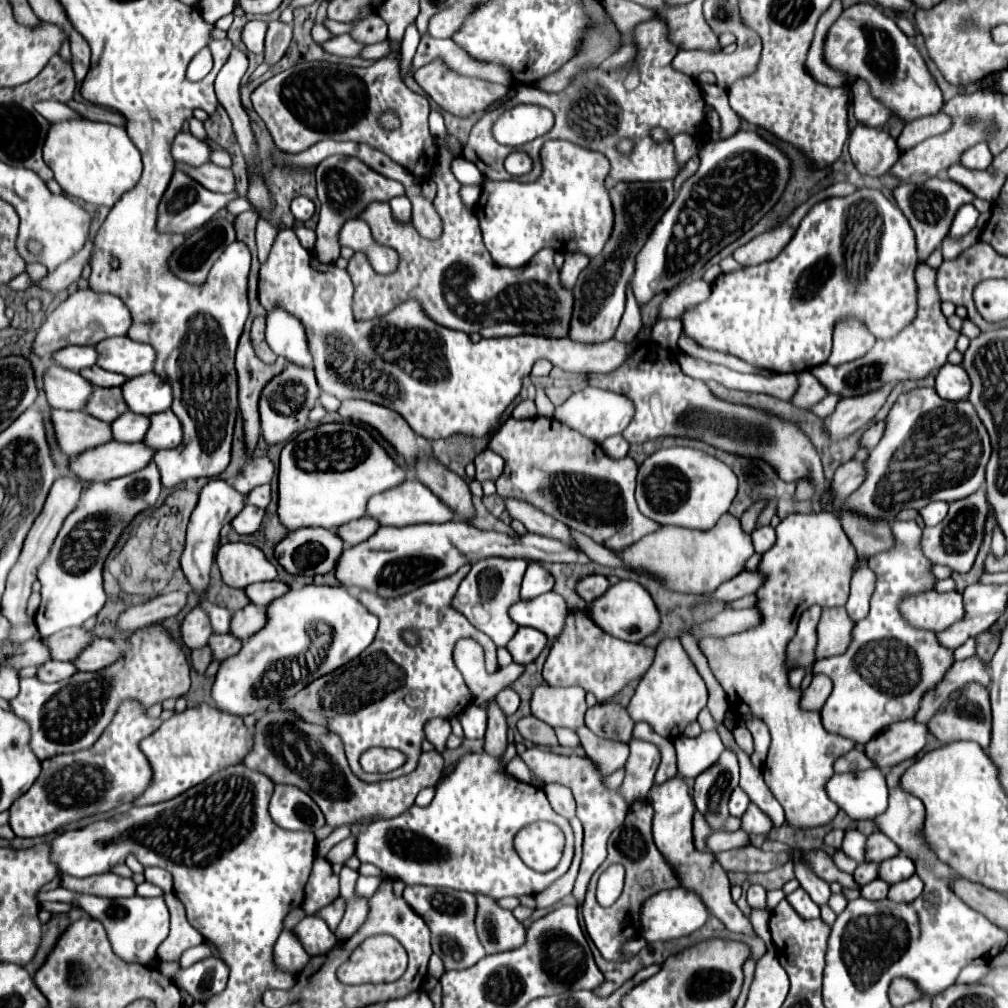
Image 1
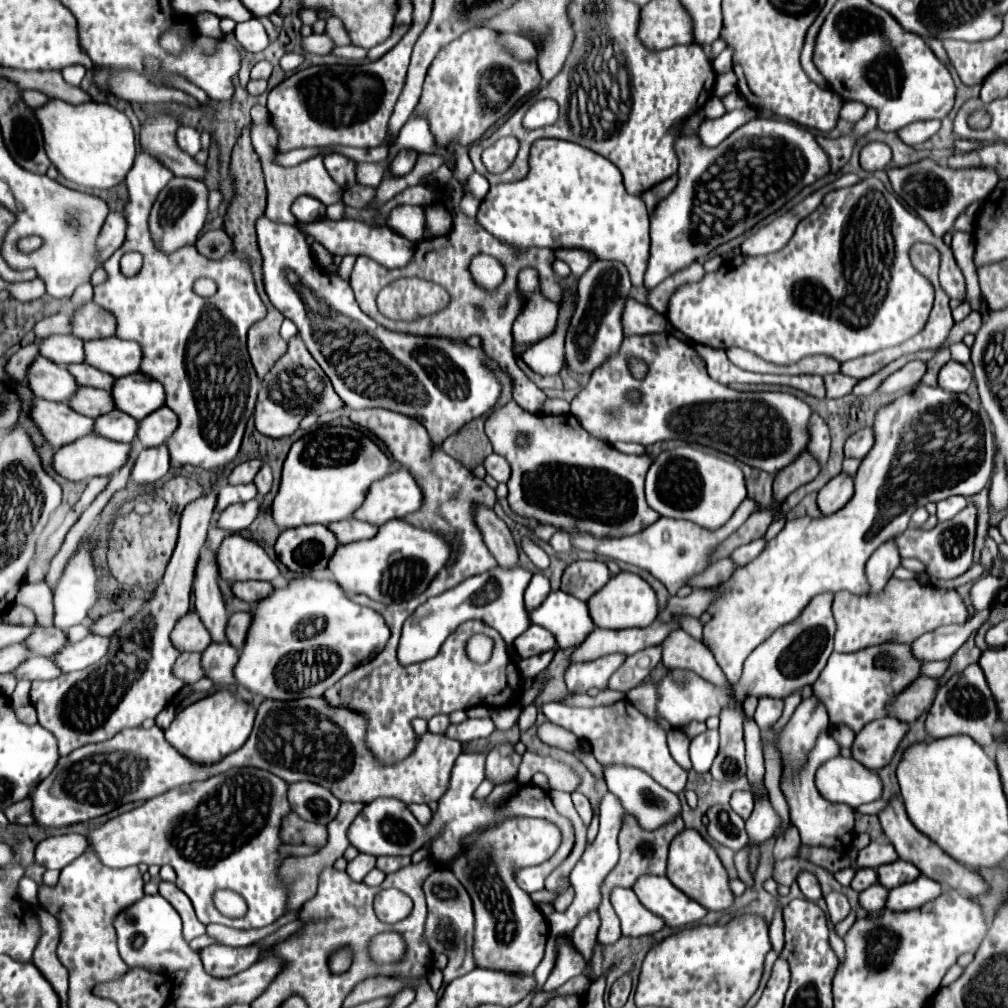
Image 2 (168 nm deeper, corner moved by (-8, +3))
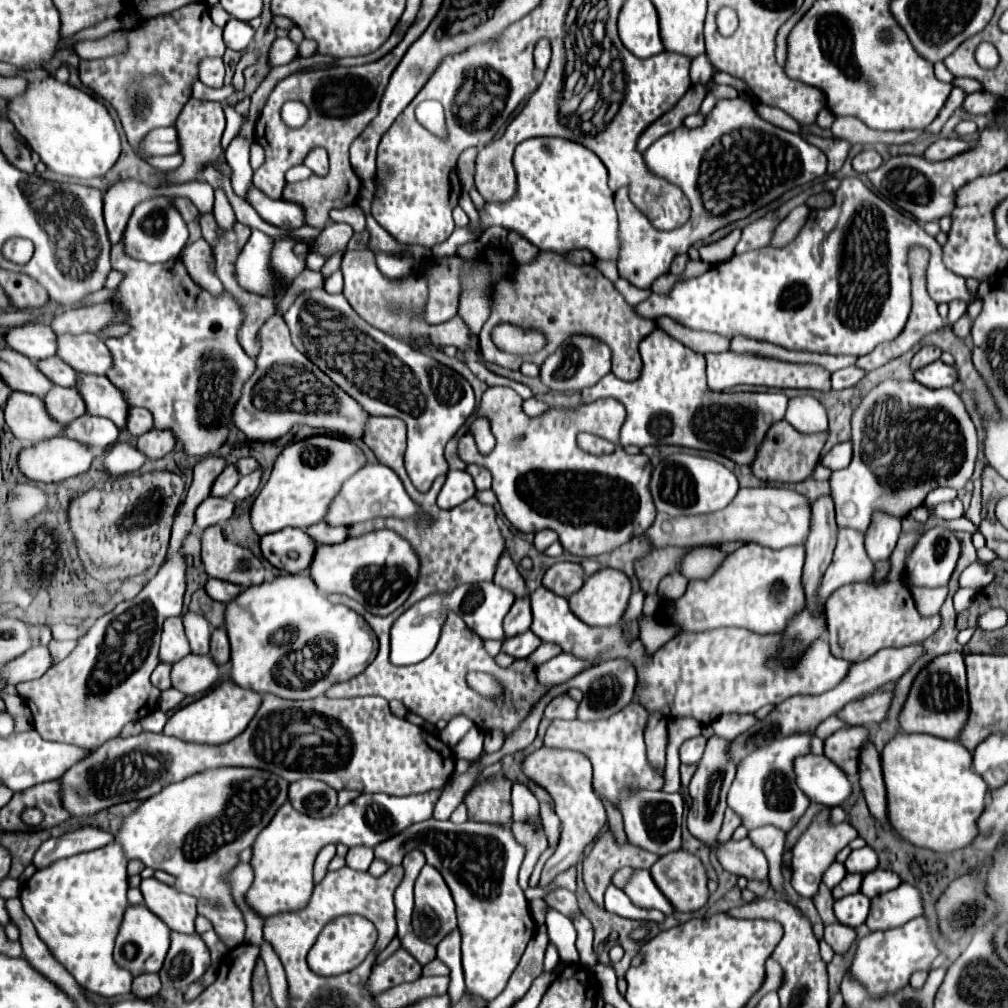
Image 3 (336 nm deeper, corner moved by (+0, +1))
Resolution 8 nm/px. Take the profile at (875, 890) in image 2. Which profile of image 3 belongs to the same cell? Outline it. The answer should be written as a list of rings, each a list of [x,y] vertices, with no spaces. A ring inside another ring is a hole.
[[[860,892],[844,896],[844,898],[834,902],[834,912],[836,912],[836,918],[838,918],[840,924],[856,928],[856,926],[864,924],[866,918],[868,918],[870,898],[860,894]]]

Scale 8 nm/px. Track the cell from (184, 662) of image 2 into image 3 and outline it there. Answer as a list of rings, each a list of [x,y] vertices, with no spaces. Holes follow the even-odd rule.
[[[166,662],[158,664],[156,670],[152,672],[152,678],[150,678],[152,684],[154,684],[156,688],[160,688],[160,690],[168,690],[168,688],[172,688],[170,672],[172,672],[172,664],[166,664]]]

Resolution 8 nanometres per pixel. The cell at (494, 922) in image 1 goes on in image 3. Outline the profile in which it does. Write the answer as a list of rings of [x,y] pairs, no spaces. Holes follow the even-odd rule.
[[[424,820],[420,824],[410,826],[404,834],[390,838],[374,848],[376,858],[384,860],[388,866],[400,866],[402,858],[410,850],[422,850],[426,854],[426,862],[434,866],[446,880],[458,910],[458,930],[462,934],[462,966],[466,976],[466,990],[486,1002],[494,1000],[508,984],[514,968],[518,966],[528,942],[536,934],[536,922],[530,914],[528,900],[518,886],[518,870],[522,866],[526,848],[514,838],[512,822],[494,824],[494,822],[474,822],[468,820],[464,824],[454,824],[452,820]]]

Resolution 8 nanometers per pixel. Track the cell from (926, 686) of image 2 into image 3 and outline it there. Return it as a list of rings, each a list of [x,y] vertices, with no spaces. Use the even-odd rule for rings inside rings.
[[[876,692],[862,700],[848,702],[838,712],[838,718],[844,720],[846,726],[876,726],[886,720],[892,698],[894,692]]]

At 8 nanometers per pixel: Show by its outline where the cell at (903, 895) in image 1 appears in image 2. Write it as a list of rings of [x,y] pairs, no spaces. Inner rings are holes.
[[[918,876],[916,880],[896,886],[888,892],[886,908],[892,912],[908,912],[912,908],[924,906],[928,900],[936,900],[936,896],[942,894],[942,888],[938,882],[930,880],[928,876]]]

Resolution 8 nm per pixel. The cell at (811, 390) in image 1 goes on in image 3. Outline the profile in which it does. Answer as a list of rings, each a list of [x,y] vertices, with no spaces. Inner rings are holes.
[[[848,366],[844,370],[838,370],[836,374],[832,374],[832,390],[850,388],[850,386],[858,384],[864,376],[866,376],[866,372],[856,370],[856,366]]]

